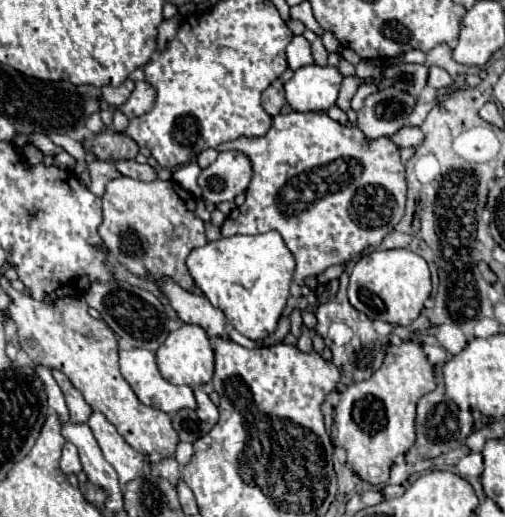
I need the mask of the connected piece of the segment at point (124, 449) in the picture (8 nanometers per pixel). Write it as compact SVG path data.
M92 411L92 415L88 417L88 425L94 433L94 439L98 441L98 447L102 449L104 459L118 473L118 481L122 487L128 481L132 481L134 477L144 473L146 463L144 463L142 455L126 443L126 439L116 431L116 427L112 423L108 423L104 413Z

